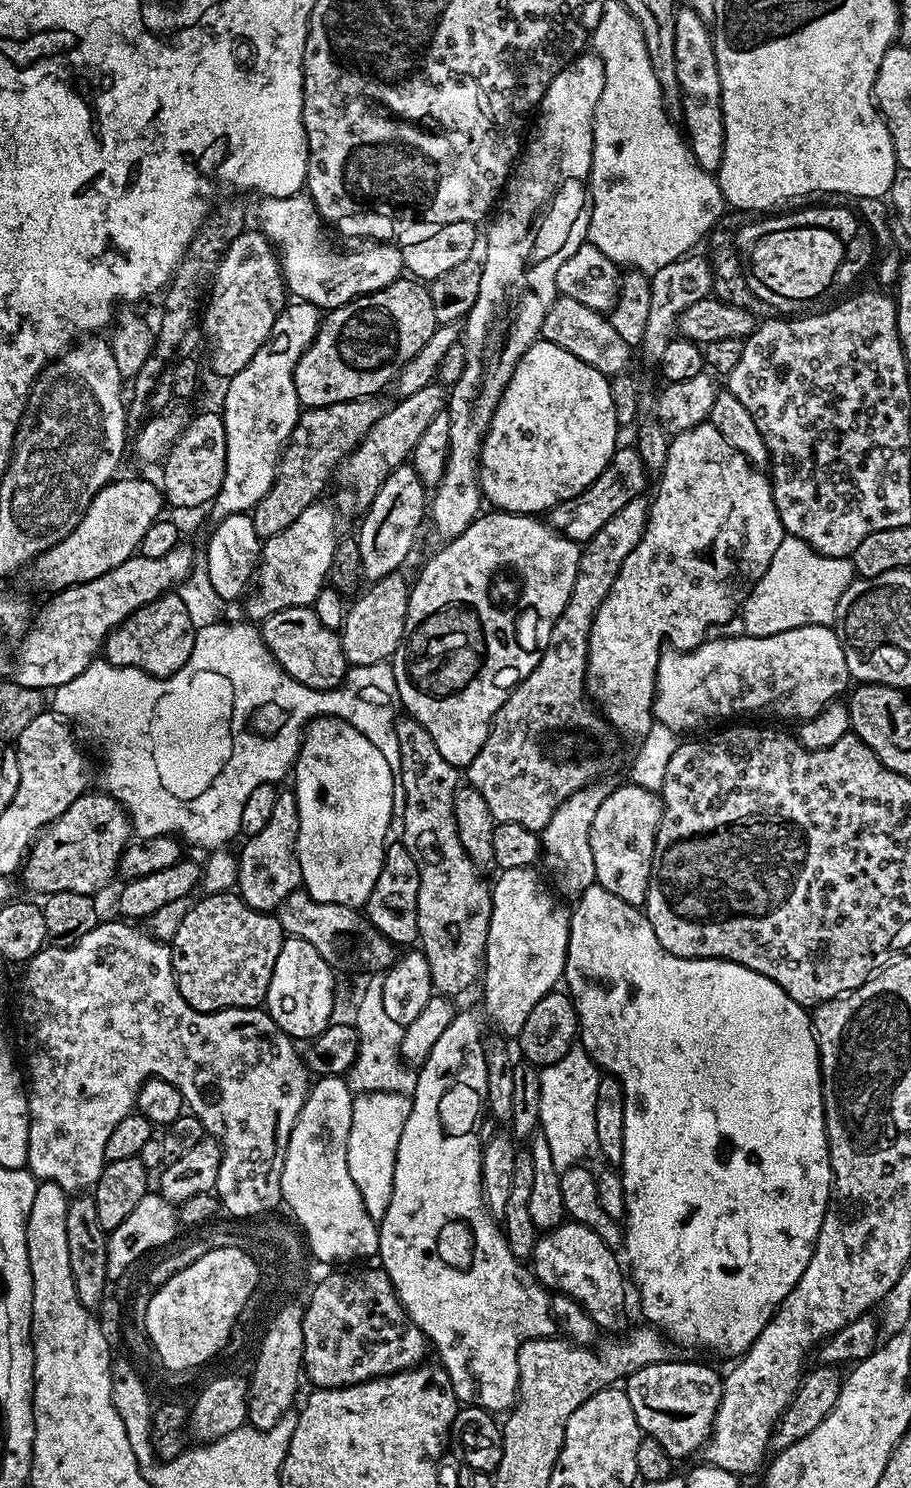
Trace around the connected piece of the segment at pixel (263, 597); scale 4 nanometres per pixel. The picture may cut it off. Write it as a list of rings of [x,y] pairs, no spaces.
[[[324,503],[306,506],[306,510],[302,510],[302,514],[282,530],[282,534],[274,534],[263,541],[254,587],[243,601],[244,612],[248,615],[245,617],[249,621],[262,622],[278,610],[315,605],[318,594],[329,579],[338,539],[336,512]]]

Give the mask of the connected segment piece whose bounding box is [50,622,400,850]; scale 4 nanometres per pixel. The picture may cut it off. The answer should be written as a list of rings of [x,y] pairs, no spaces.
[[[221,622],[197,631],[194,650],[190,654],[186,666],[182,666],[182,670],[178,670],[169,676],[161,678],[149,676],[147,672],[137,668],[116,668],[107,660],[97,658],[92,661],[90,666],[86,666],[86,670],[82,670],[82,674],[78,674],[78,678],[70,678],[70,682],[58,686],[51,693],[51,711],[55,712],[57,716],[63,716],[65,720],[75,725],[81,733],[84,731],[94,743],[100,744],[101,750],[104,751],[104,765],[100,768],[99,787],[123,806],[124,811],[128,814],[128,821],[132,823],[133,833],[137,837],[174,836],[183,841],[185,845],[197,844],[200,848],[208,848],[207,850],[220,850],[228,846],[228,843],[235,836],[241,835],[240,819],[242,818],[242,806],[246,806],[246,798],[250,798],[250,794],[256,787],[263,784],[276,784],[287,772],[289,775],[293,771],[296,755],[299,754],[300,744],[304,740],[304,730],[320,716],[345,720],[348,724],[357,728],[363,736],[370,738],[370,742],[374,742],[374,746],[378,746],[378,750],[382,750],[382,758],[386,758],[386,762],[390,762],[392,773],[399,773],[400,750],[398,748],[398,730],[396,729],[398,686],[394,682],[394,670],[391,663],[349,667],[347,676],[337,688],[317,690],[290,678],[290,674],[286,674],[282,670],[280,663],[273,658],[271,650],[264,644],[261,629],[255,623],[228,623]]]

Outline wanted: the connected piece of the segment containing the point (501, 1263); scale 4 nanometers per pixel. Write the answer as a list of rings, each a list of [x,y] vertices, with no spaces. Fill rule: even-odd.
[[[460,1010],[418,1068],[416,1088],[410,1095],[412,1109],[406,1126],[402,1126],[402,1138],[398,1138],[390,1206],[378,1221],[378,1260],[398,1294],[400,1305],[428,1337],[434,1352],[440,1355],[439,1363],[450,1374],[457,1401],[464,1406],[504,1414],[516,1402],[521,1344],[526,1340],[555,1337],[558,1321],[552,1312],[549,1289],[537,1281],[531,1267],[510,1254],[501,1225],[484,1202],[478,1128],[486,1115],[486,1098],[484,1032],[474,1013]]]

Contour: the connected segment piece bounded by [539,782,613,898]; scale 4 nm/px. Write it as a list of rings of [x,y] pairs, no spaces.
[[[593,782],[570,794],[570,798],[566,798],[566,802],[554,810],[550,822],[539,833],[547,883],[561,897],[579,898],[587,888],[596,884],[594,854],[590,851],[590,826],[594,822],[594,814],[598,814],[598,806],[602,806],[605,798],[612,793],[613,785],[604,783],[608,782]]]

